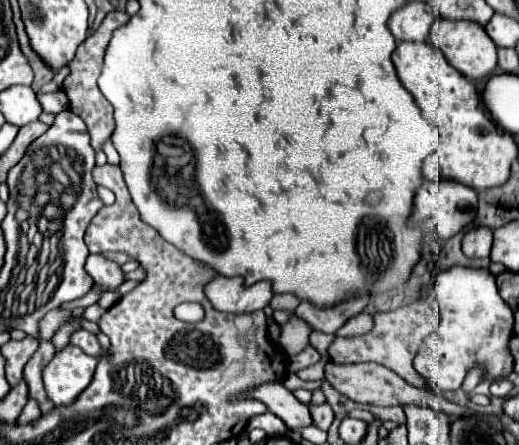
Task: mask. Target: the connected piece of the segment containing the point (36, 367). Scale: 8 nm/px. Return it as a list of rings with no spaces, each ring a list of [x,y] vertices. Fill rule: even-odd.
[[[51,340],[39,342],[39,348],[29,358],[29,362],[25,364],[25,372],[23,372],[23,378],[25,378],[27,386],[29,386],[29,396],[39,402],[43,414],[47,414],[47,412],[53,410],[53,402],[49,402],[49,396],[45,394],[43,378],[41,378],[41,372],[51,362],[53,354],[55,354],[55,346],[51,344]]]

